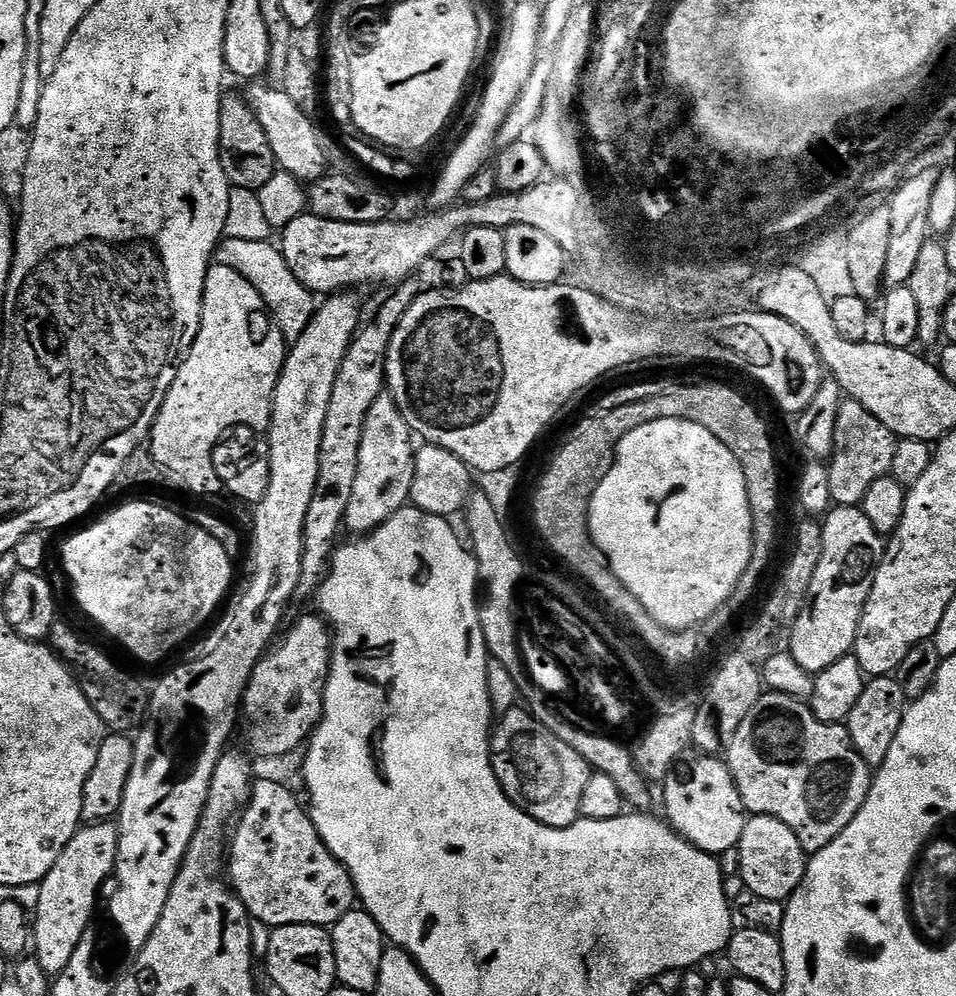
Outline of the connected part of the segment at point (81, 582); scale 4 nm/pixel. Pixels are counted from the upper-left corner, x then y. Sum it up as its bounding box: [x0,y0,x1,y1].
[64,500,234,660]

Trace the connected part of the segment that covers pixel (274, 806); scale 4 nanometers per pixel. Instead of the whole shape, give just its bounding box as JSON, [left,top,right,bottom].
[226,779,358,929]

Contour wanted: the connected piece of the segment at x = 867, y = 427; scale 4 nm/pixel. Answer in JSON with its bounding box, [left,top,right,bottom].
[827,400,897,508]

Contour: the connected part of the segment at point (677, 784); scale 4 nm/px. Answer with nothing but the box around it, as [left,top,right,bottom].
[662,754,746,858]

